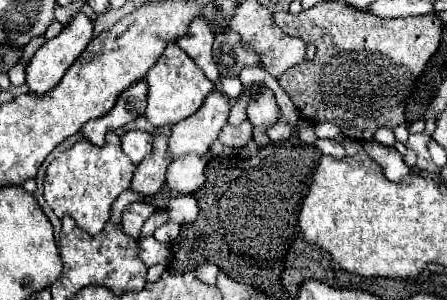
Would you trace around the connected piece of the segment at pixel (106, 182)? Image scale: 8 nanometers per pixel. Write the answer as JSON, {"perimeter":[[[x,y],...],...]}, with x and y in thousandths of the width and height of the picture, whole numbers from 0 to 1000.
{"perimeter":[[[244,440],[239,473],[226,493],[195,467],[177,467],[154,500],[141,500],[105,560],[96,653],[132,727],[154,713],[190,773],[221,780],[244,733],[248,680],[280,627],[289,627],[298,573],[302,547],[275,513],[271,460],[257,440]]]}

